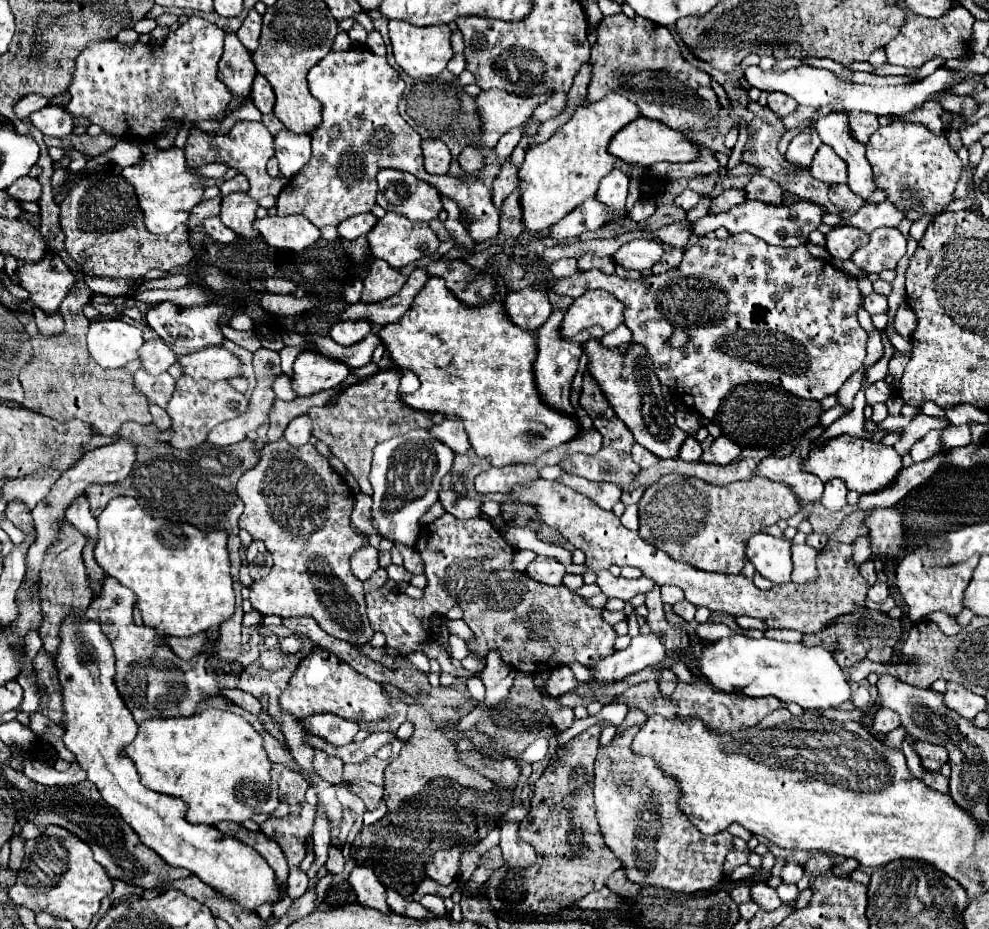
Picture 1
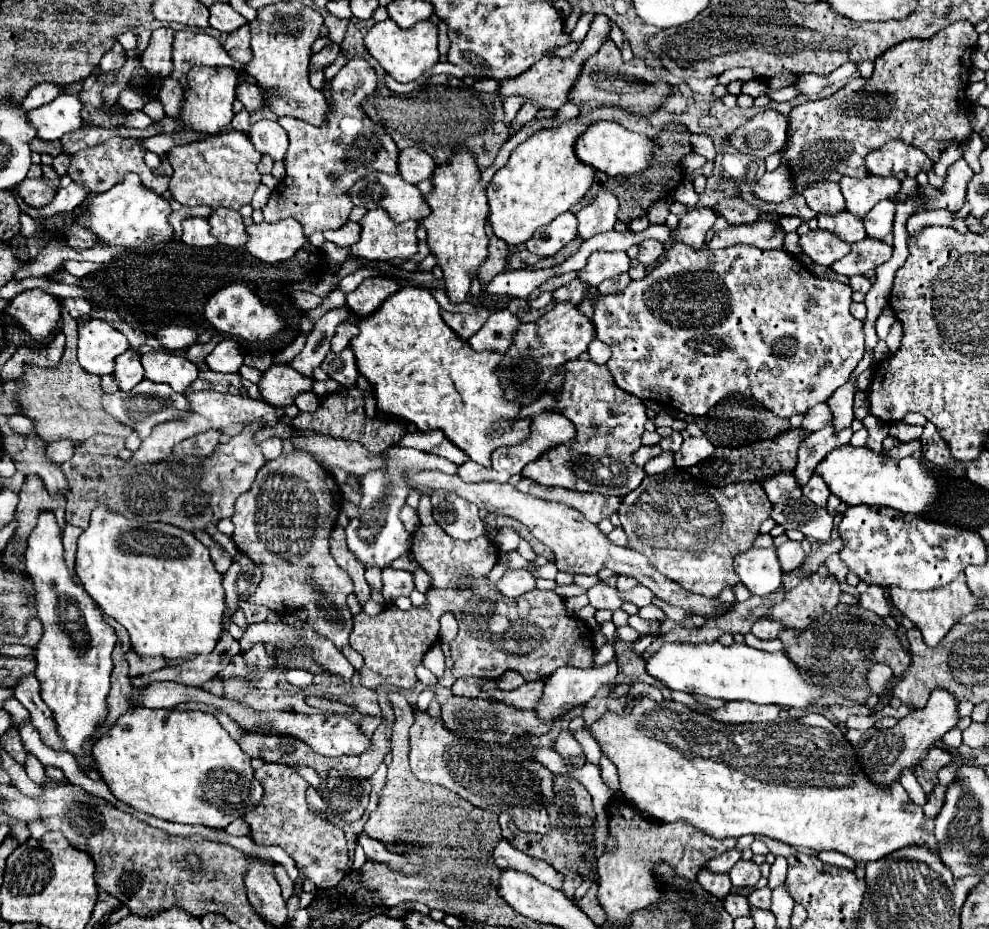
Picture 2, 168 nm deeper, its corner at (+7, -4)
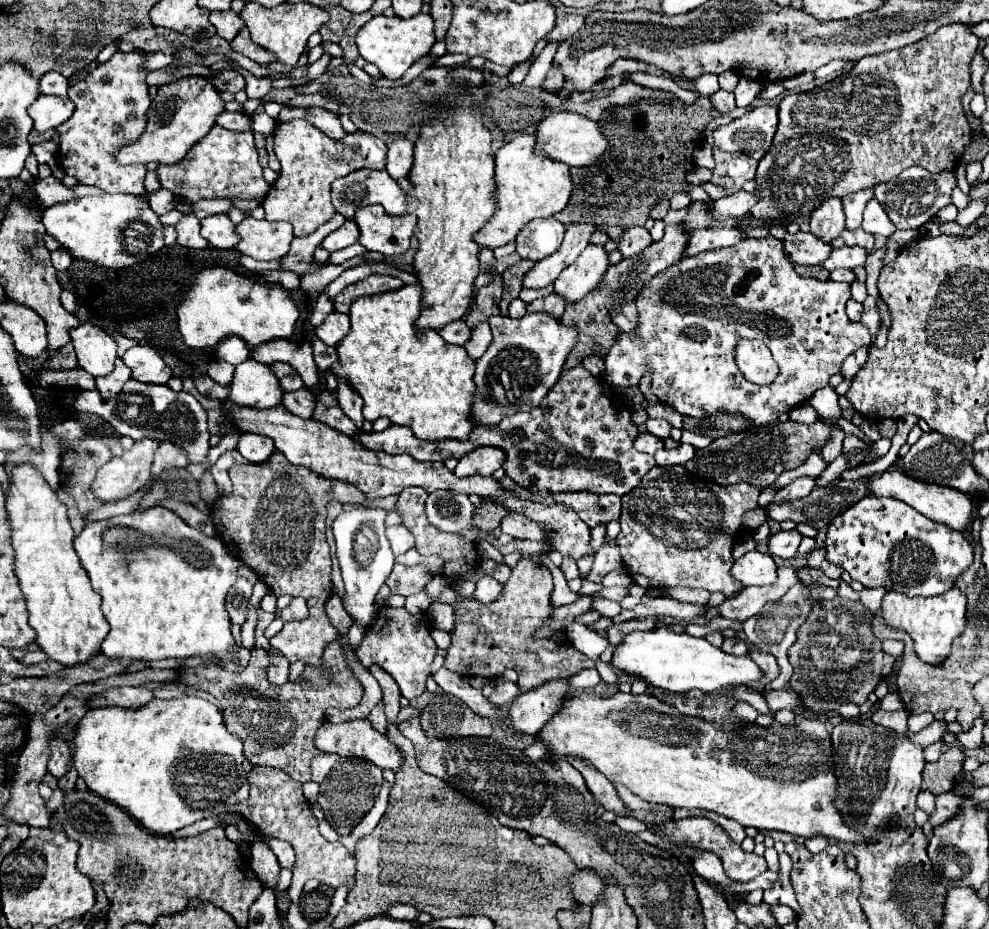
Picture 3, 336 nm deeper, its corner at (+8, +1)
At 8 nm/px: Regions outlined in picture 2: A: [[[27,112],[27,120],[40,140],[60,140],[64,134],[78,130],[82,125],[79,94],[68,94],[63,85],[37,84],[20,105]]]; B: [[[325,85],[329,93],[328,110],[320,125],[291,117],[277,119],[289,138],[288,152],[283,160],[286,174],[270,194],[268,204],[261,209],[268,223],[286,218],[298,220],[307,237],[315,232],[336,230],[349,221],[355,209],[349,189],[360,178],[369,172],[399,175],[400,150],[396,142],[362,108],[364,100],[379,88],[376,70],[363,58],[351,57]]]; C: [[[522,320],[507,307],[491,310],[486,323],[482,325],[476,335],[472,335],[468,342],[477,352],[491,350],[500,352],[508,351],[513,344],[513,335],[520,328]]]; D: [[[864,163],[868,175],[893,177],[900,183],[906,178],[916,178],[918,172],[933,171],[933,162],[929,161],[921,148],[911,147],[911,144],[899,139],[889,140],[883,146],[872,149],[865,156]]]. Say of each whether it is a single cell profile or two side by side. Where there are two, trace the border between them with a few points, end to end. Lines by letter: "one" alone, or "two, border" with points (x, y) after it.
A: two, border (65, 92), (46, 103), (27, 112)
B: one
C: one
D: one

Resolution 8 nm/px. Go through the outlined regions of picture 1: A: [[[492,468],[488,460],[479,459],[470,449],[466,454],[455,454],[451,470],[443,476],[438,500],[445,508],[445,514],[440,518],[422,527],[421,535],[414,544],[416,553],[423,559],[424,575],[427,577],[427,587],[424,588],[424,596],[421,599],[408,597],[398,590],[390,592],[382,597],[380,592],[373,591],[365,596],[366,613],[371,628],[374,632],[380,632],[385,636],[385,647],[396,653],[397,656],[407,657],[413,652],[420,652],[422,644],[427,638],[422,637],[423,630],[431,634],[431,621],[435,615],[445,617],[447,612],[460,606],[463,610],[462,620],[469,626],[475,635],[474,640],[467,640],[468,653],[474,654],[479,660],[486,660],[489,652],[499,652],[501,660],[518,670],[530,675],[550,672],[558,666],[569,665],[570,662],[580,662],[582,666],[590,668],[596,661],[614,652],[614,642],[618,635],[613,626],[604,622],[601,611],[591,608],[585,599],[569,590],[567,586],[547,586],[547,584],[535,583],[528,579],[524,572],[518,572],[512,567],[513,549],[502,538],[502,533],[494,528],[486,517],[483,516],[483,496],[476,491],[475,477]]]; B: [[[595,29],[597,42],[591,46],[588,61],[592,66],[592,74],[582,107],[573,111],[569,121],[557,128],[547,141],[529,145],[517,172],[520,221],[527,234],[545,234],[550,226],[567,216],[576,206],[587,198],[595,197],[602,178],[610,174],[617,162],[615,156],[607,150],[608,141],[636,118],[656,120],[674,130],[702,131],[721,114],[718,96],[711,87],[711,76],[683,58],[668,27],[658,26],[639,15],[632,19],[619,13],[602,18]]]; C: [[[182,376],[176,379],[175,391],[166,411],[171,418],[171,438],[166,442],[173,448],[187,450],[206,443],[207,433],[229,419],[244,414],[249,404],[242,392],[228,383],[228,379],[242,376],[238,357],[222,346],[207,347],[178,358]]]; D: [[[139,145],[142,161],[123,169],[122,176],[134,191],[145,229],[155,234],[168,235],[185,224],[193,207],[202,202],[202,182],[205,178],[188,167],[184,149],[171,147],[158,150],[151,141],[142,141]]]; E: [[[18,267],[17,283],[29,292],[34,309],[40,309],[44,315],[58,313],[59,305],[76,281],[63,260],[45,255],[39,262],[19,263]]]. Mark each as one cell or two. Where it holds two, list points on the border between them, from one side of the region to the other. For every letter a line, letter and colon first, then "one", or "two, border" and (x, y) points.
A: two, border (446, 513), (448, 512), (457, 519), (462, 520), (482, 516)
B: two, border (582, 107), (601, 99), (611, 91), (615, 91), (629, 99), (635, 105), (640, 116)
C: two, border (182, 375), (188, 375), (196, 380), (206, 378), (212, 380), (224, 379), (227, 381)
D: one
E: one

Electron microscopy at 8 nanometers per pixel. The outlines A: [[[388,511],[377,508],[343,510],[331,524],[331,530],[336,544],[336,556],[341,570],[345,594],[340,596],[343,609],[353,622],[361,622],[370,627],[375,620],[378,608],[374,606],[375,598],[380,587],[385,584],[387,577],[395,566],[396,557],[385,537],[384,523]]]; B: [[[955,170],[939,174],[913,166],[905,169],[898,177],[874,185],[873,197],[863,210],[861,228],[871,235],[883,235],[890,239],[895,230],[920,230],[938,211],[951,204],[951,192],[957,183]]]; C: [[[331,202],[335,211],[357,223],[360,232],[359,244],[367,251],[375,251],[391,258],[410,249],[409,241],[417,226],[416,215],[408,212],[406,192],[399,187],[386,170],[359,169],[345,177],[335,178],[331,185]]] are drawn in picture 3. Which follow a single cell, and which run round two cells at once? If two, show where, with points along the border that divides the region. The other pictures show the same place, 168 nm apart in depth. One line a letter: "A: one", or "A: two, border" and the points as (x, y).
A: one
B: two, border (874, 199), (878, 201), (896, 229)
C: two, border (406, 211), (395, 215), (389, 214), (378, 203), (373, 203), (359, 208), (352, 219)

